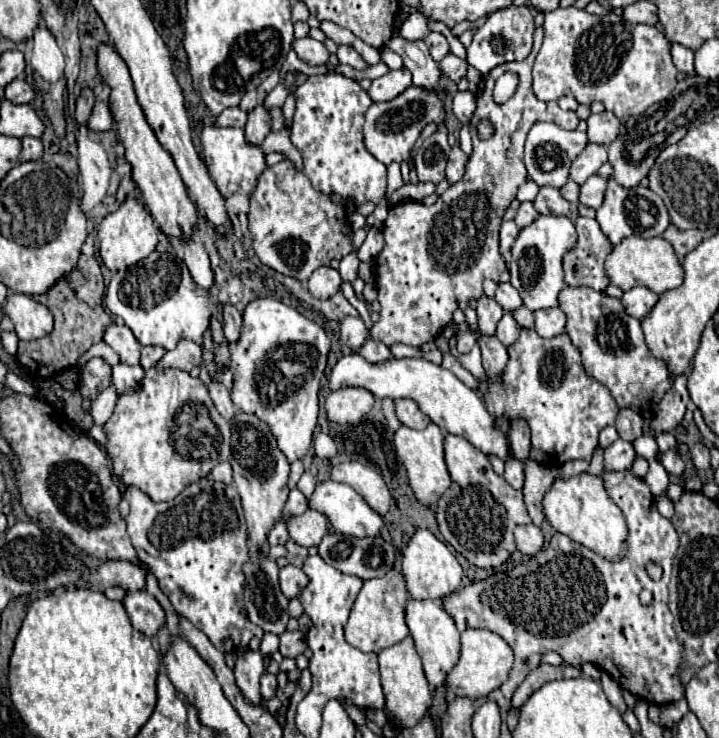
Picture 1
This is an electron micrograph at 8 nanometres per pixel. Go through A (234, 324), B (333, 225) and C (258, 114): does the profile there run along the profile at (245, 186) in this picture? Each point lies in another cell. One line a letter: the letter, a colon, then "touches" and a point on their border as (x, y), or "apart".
A: apart
B: touches (258, 180)
C: touches (249, 141)

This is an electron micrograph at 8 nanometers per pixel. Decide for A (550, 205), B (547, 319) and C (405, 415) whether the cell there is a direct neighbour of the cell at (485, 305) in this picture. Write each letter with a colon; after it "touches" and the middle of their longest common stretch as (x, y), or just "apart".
A: apart
B: apart
C: apart

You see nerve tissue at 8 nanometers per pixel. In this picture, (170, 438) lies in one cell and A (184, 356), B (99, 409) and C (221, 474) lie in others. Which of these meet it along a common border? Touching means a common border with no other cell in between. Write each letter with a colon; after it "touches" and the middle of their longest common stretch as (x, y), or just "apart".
A: touches (172, 368)
B: touches (112, 412)
C: touches (216, 465)

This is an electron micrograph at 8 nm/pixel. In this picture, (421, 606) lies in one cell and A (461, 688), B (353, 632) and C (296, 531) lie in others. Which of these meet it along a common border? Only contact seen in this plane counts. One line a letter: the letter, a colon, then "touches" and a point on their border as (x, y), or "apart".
A: touches (454, 662)
B: touches (404, 617)
C: apart

